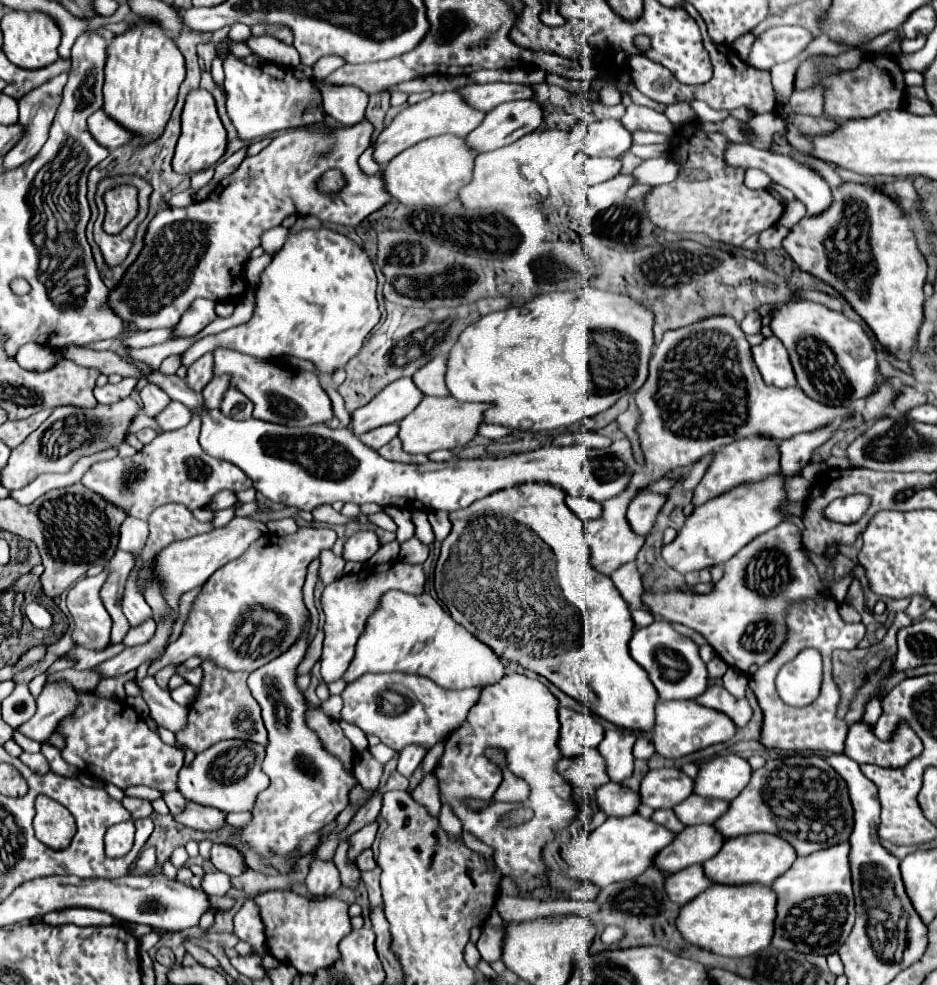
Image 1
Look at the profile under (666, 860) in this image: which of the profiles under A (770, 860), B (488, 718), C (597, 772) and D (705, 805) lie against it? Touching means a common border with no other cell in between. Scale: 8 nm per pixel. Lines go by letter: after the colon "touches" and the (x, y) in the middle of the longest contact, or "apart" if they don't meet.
A: touches (714, 855)
B: apart
C: apart
D: touches (699, 824)

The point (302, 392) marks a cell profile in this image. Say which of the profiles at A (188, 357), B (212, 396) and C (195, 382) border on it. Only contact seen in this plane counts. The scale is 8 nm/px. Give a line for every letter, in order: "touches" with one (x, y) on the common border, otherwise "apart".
A: touches (244, 353)
B: touches (224, 375)
C: touches (212, 363)

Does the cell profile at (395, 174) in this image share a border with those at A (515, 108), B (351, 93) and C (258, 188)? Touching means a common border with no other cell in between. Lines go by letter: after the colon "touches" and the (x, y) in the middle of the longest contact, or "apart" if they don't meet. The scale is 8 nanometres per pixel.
A: touches (469, 147)
B: apart
C: touches (384, 186)

